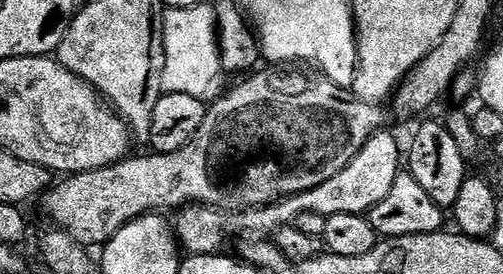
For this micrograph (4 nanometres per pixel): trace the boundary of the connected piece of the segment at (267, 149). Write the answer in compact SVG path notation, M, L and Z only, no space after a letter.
M254 70L245 77L250 79L243 80L222 99L211 103L205 112L203 125L199 125L195 137L191 137L183 149L162 155L148 153L138 159L126 157L111 167L62 178L58 187L50 186L44 192L46 213L57 222L54 224L60 230L69 231L75 241L90 249L97 249L110 243L119 229L143 215L160 212L160 207L180 209L204 205L226 213L260 209L276 203L278 199L315 189L323 185L323 181L331 181L331 177L351 165L359 149L363 149L374 131L386 126L385 115L378 104L368 103L366 99L353 94L350 88L335 85L335 81L316 70L261 70Z

